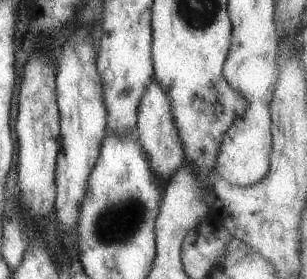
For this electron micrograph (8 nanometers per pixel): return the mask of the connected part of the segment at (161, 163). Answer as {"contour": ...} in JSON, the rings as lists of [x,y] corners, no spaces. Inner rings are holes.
{"contour":[[[153,76],[149,78],[143,94],[139,96],[136,112],[135,133],[139,138],[139,148],[143,150],[143,156],[147,158],[149,170],[155,174],[155,180],[159,184],[165,184],[171,178],[171,174],[184,162],[183,144],[179,140],[177,126],[175,126],[173,116],[171,116],[169,98],[163,92],[163,86],[159,86]]]}

